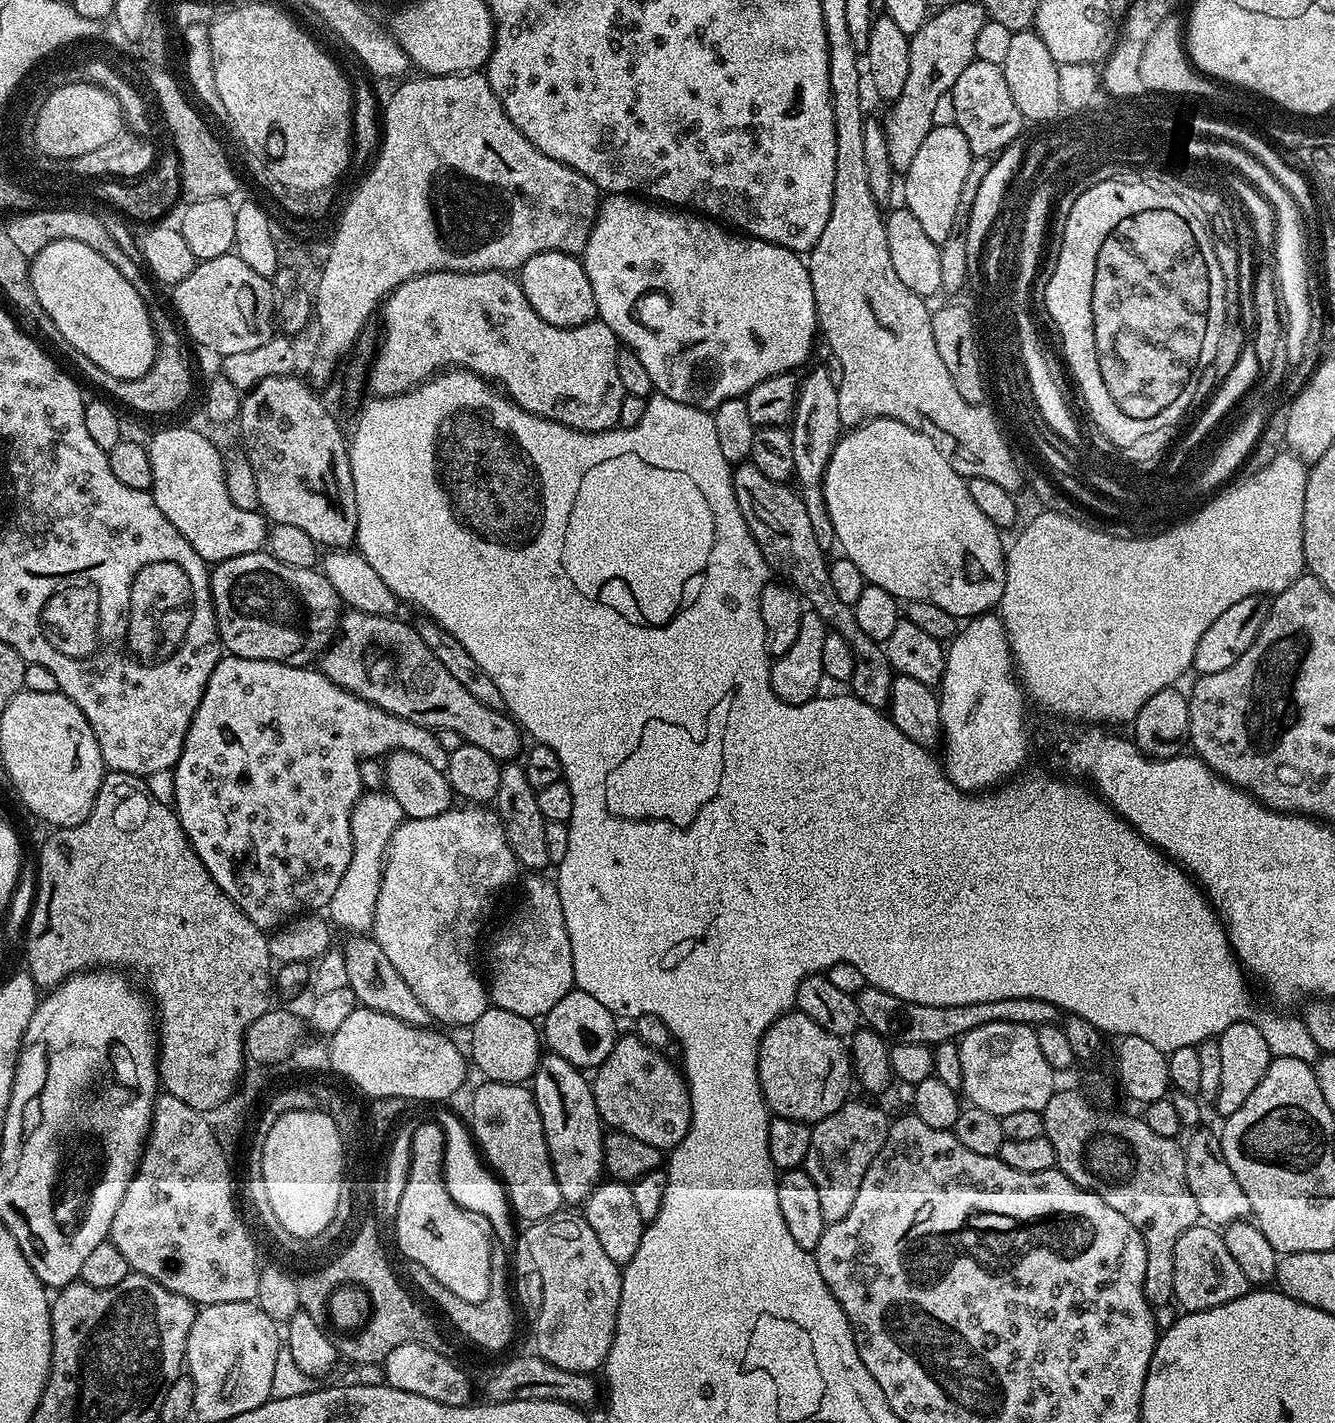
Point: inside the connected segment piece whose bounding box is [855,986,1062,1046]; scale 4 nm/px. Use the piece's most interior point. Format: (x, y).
(895, 1020)

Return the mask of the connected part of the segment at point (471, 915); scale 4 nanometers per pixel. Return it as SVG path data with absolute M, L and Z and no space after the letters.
M459 806L447 808L446 811L434 818L405 819L403 824L396 827L388 843L388 855L384 857L384 873L378 890L378 902L374 906L374 918L372 919L370 932L378 942L378 946L382 946L386 958L390 958L394 970L398 970L398 974L402 974L402 978L406 978L406 986L410 986L410 990L414 990L414 998L418 998L418 1002L422 1002L422 1006L426 1006L426 1010L432 1015L433 1021L439 1022L441 1020L444 1024L453 1024L456 1028L465 1027L464 1029L467 1029L469 1026L476 1024L478 1018L482 1018L484 1011L490 1007L490 997L485 981L482 976L480 980L479 974L476 973L476 964L472 961L472 955L476 952L476 939L480 936L480 923L483 922L484 915L491 910L496 895L503 888L510 887L515 882L516 875L518 875L518 880L522 869L514 858L514 852L510 850L510 842L506 842L504 827L495 811L488 806L460 807L464 808L459 808Z

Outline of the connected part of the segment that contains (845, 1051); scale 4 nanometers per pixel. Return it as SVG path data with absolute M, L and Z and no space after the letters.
M799 1010L784 1013L768 1027L760 1043L758 1058L758 1078L760 1093L764 1096L769 1113L791 1120L801 1120L803 1124L814 1125L822 1118L834 1114L849 1099L848 1091L854 1088L853 1068L849 1049L841 1037L830 1034L814 1018Z

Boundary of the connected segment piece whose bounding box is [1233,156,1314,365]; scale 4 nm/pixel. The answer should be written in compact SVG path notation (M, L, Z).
M1239 156L1233 163L1235 171L1244 169L1248 173L1247 183L1256 187L1263 194L1272 208L1276 218L1276 285L1280 289L1282 315L1284 317L1284 346L1288 354L1289 365L1294 365L1302 358L1302 349L1313 335L1314 302L1312 304L1312 288L1308 285L1308 236L1304 233L1306 217L1300 212L1291 194L1283 188L1282 182L1264 166L1256 166L1250 158Z

